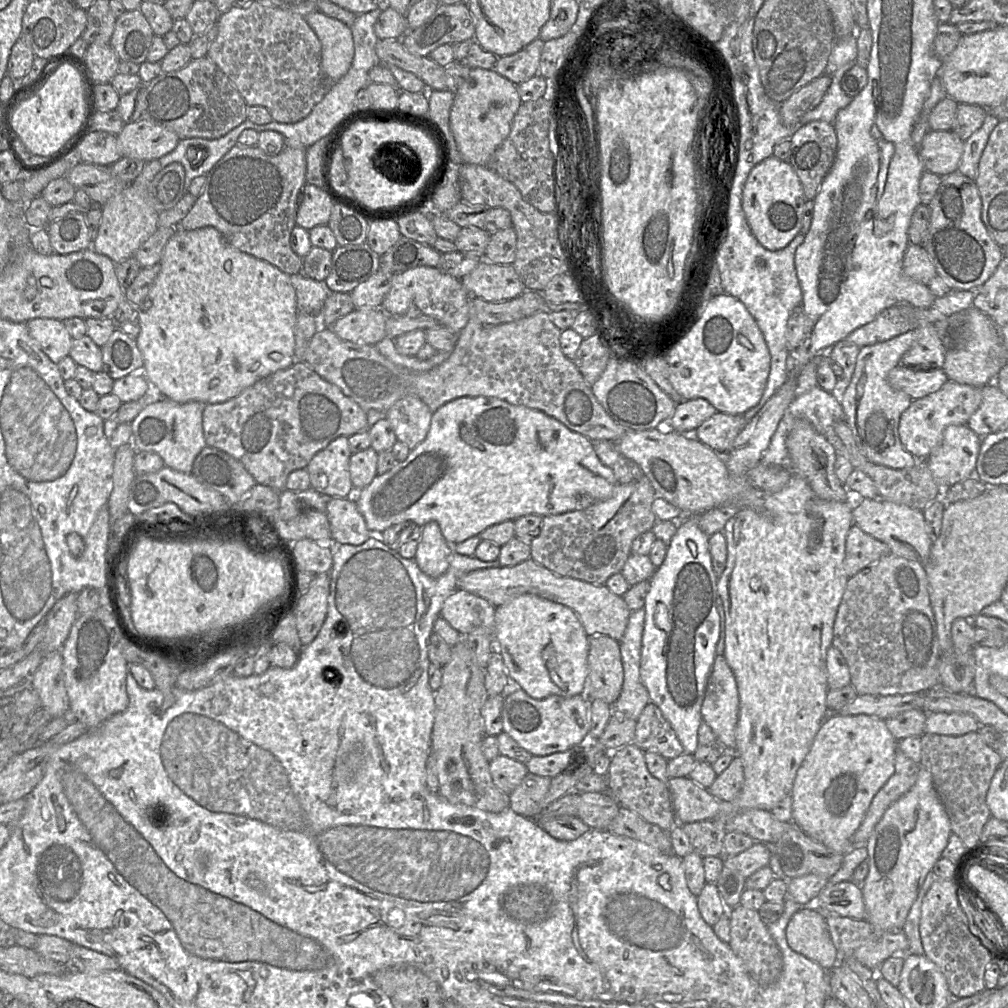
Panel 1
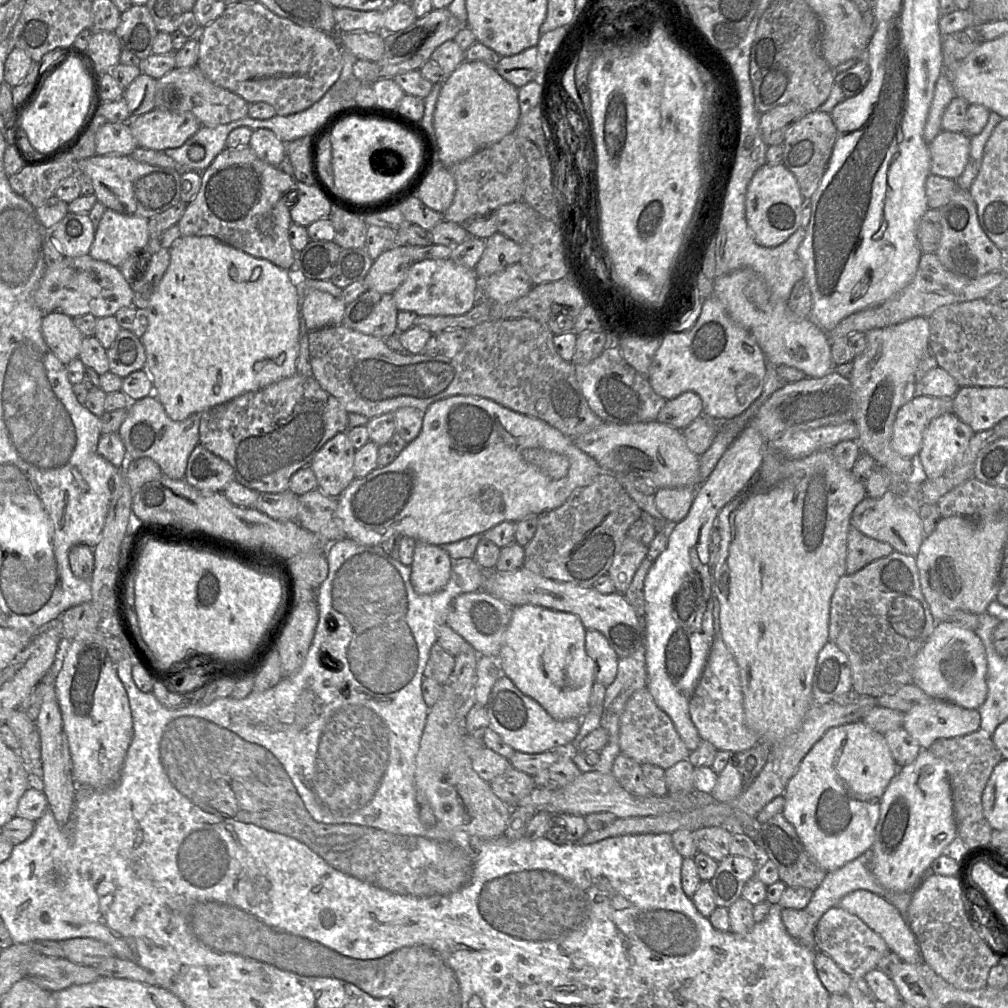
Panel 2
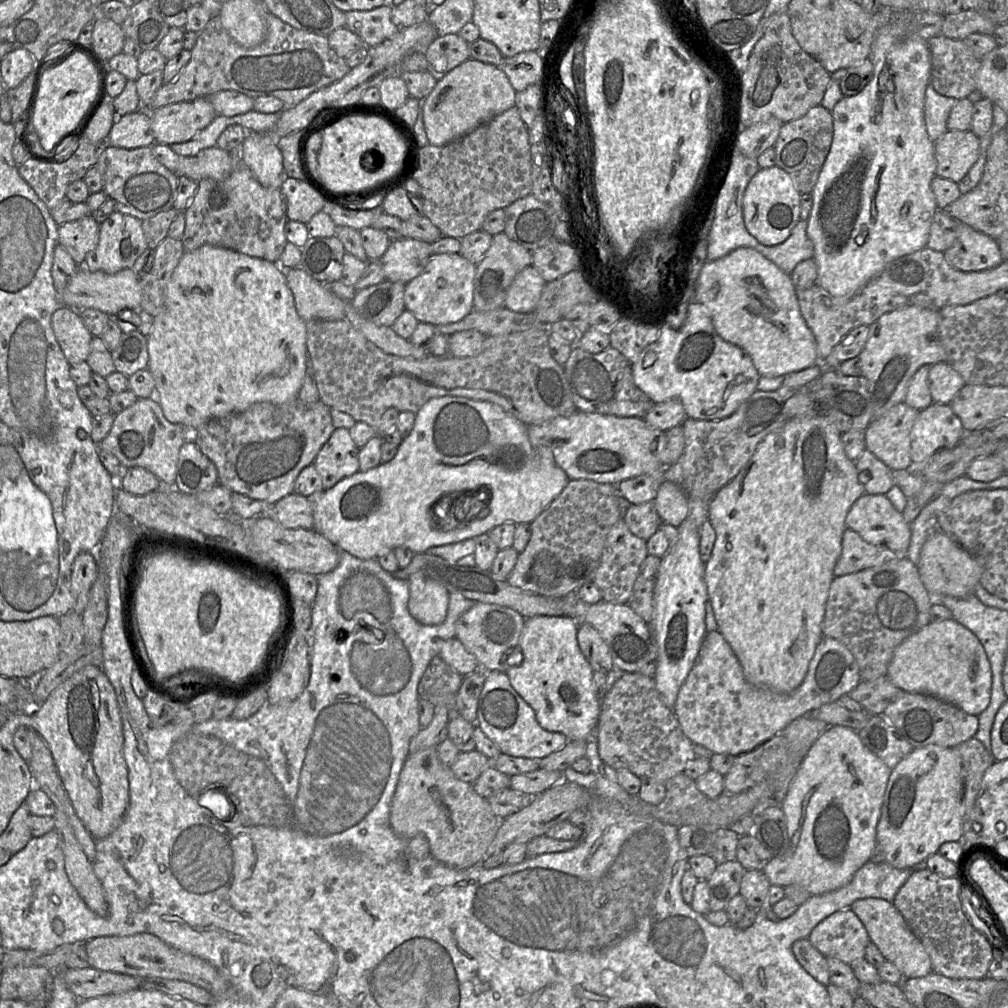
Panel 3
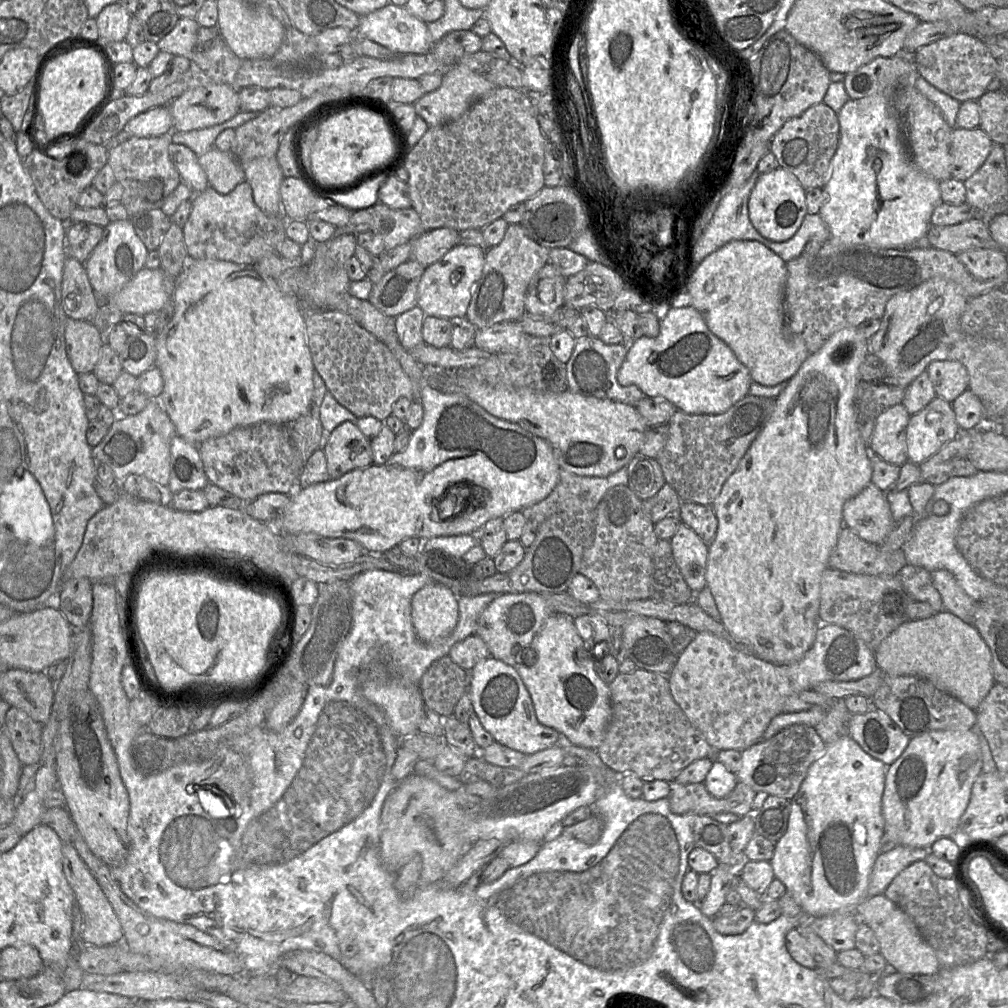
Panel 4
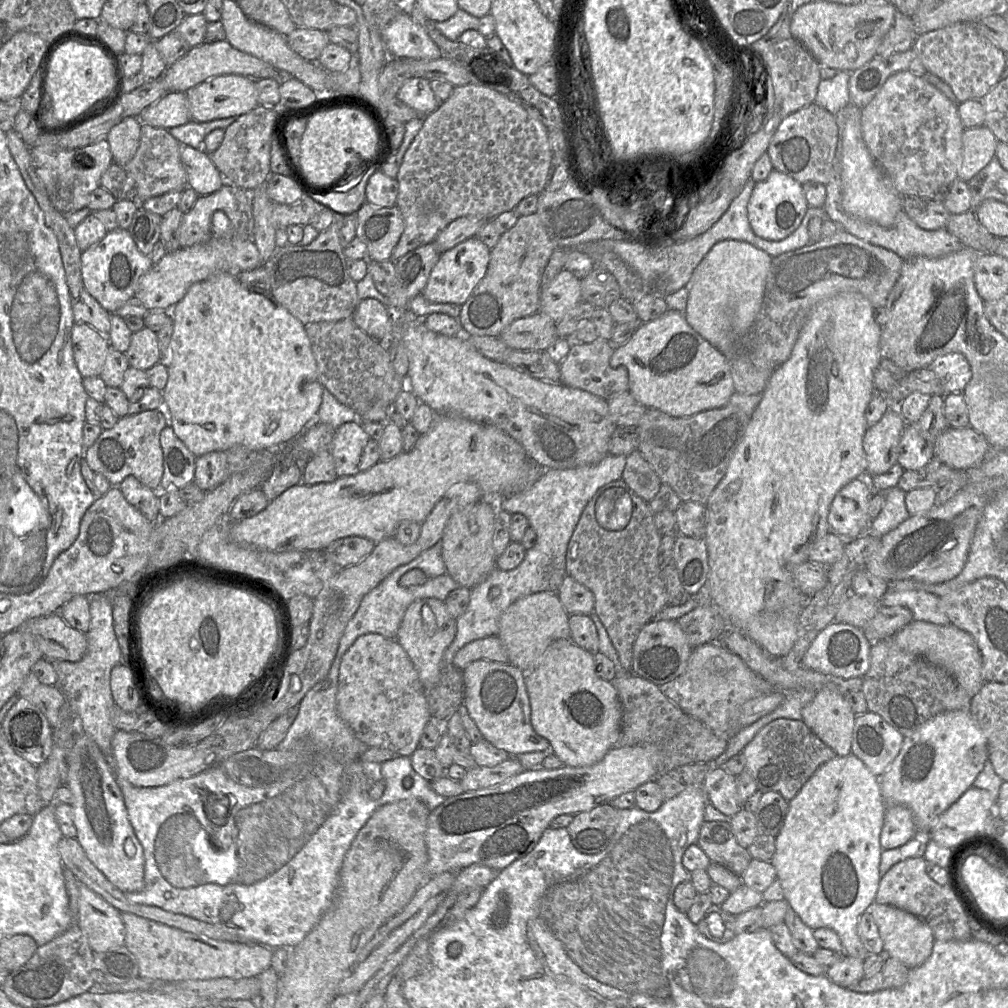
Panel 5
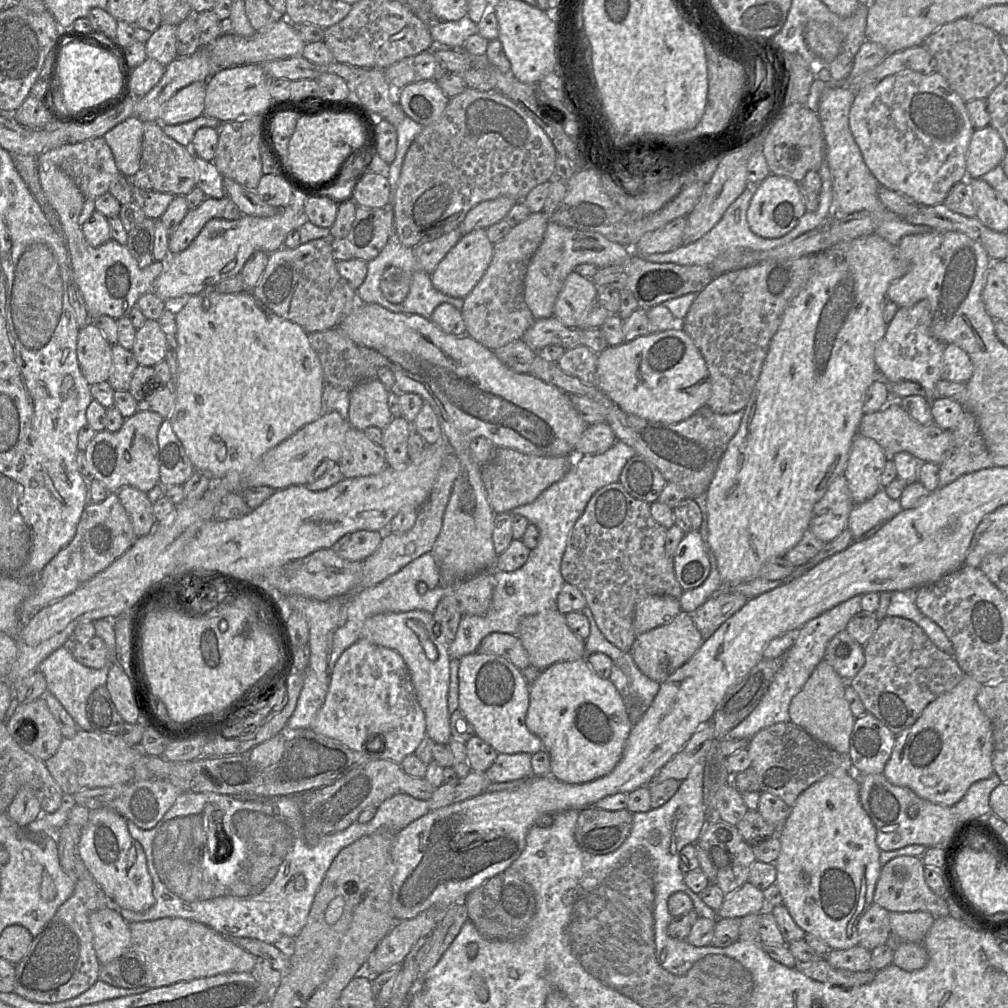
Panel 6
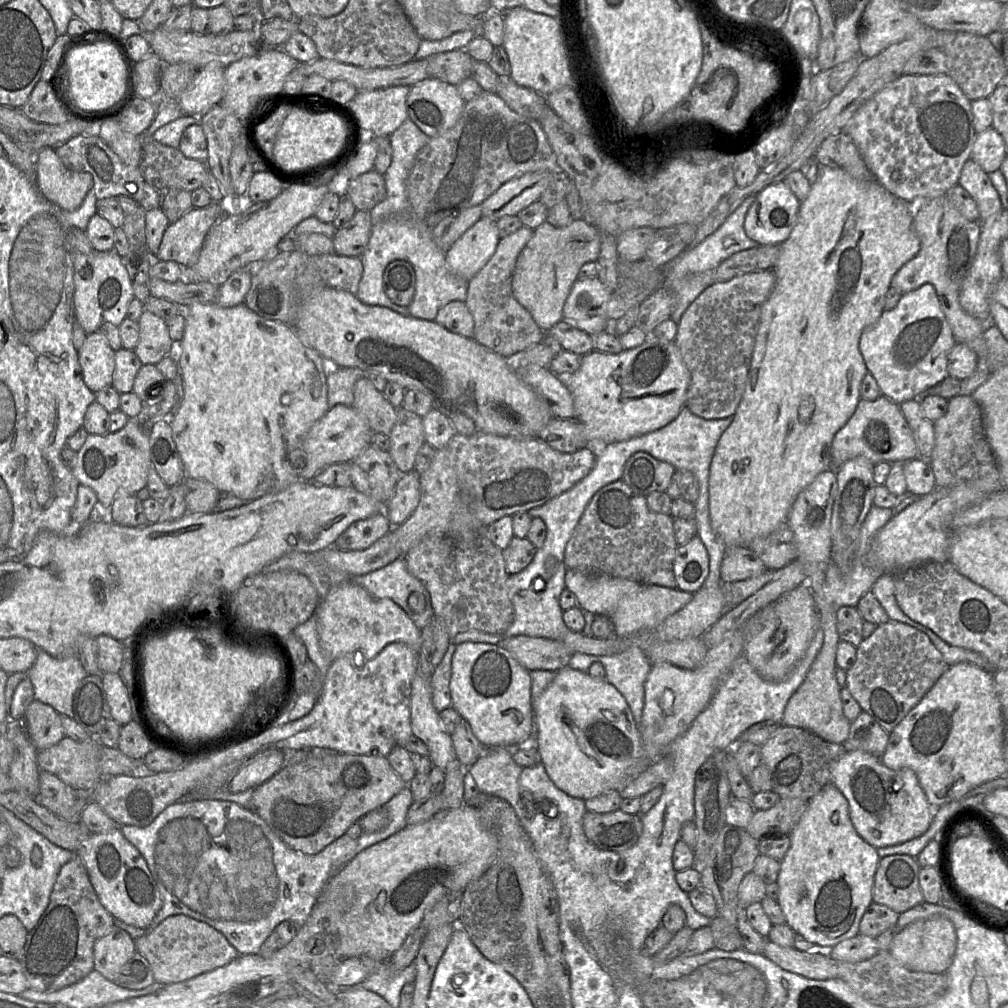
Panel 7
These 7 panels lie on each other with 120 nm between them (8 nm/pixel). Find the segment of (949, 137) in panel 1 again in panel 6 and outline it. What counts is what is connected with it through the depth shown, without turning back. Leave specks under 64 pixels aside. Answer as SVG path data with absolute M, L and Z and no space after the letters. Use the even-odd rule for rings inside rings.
M991 126L975 129L966 156L967 178L980 178L999 164L1007 148L999 133Z

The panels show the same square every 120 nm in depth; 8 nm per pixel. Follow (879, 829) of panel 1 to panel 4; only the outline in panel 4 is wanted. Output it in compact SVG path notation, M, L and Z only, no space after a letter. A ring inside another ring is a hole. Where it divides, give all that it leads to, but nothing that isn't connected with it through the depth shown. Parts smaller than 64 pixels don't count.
M976 729L934 730L910 739L901 756L887 767L882 814L887 832L898 845L930 848L939 838L951 837L970 800L973 784L982 772L983 759Z

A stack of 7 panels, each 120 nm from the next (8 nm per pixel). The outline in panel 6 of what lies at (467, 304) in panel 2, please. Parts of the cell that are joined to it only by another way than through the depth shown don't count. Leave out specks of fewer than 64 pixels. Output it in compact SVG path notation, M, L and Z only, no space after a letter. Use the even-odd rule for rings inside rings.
M485 229L463 235L431 274L434 288L451 297L465 298L485 274L493 257L493 249L494 244L489 241Z

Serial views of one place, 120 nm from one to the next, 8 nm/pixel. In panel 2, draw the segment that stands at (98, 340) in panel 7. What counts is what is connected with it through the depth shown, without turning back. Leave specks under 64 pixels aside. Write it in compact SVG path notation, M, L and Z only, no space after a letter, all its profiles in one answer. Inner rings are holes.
M61 312L46 313L42 318L41 331L47 346L64 365L79 358L84 336L72 317Z

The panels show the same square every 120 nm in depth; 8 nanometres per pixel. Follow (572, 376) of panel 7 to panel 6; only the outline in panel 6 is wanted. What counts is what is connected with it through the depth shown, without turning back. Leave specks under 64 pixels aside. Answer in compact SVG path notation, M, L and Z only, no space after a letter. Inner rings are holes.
M679 326L659 333L648 333L598 353L596 386L626 413L649 421L674 424L684 421L705 407L711 395L706 362L688 334Z

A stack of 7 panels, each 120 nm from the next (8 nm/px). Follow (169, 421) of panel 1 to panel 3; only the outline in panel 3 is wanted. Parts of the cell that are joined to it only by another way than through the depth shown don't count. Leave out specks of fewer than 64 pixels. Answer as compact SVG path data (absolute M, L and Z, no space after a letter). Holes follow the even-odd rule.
M152 396L138 398L133 405L116 414L110 432L97 446L113 454L124 468L144 468L153 473L164 486L175 487L179 450L188 440L189 434L185 426L171 423L165 418L158 400Z

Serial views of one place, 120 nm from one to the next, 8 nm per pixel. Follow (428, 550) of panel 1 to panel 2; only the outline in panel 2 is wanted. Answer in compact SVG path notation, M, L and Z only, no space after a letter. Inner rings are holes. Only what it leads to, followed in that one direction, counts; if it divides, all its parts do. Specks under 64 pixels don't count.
M417 542L411 568L411 583L418 594L441 591L450 579L452 559L441 546Z

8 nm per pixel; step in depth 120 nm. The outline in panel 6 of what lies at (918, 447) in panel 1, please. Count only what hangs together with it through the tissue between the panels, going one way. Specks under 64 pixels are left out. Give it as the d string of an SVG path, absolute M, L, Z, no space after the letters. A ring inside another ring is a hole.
M856 435L843 472L854 504L867 501L882 488L880 477L888 458L875 440Z

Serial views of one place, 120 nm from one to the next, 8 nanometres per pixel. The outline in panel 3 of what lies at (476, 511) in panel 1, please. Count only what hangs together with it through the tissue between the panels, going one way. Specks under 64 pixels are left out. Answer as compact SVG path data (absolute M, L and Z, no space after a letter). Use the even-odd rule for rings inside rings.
M462 396L434 397L428 400L416 413L414 427L399 445L398 452L393 459L386 463L381 463L367 471L358 471L349 477L345 477L332 488L322 490L313 498L314 530L328 538L332 543L338 546L341 551L347 551L353 556L362 559L379 558L389 551L395 550L399 546L406 546L415 553L422 553L432 547L474 538L489 532L492 528L505 522L512 522L515 524L521 522L532 523L533 520L561 493L569 481L570 479L566 472L556 464L551 448L547 446L533 447L528 437L528 425L504 411L499 405ZM474 491L475 497L477 497L477 507L473 504L474 500L467 499L464 502L461 500L464 495L469 495ZM440 501L447 502L447 504L444 504L447 506L450 504L450 508L448 508L446 512L447 518L443 518L442 514L439 517L437 504L439 504Z

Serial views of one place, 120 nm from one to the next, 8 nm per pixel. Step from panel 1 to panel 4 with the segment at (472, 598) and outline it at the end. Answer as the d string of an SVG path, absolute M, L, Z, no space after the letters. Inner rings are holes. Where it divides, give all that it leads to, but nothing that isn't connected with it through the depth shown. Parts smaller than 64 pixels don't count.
M535 592L507 593L495 598L481 613L475 635L487 645L491 657L515 667L522 663L522 652L532 645L544 623L553 612L542 594Z

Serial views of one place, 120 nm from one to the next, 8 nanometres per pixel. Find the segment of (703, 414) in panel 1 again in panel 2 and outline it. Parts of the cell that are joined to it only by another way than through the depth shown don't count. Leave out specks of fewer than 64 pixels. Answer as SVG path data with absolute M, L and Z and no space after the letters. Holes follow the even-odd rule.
M684 392L666 402L656 421L683 430L701 415L703 415L703 402L700 396L694 392Z

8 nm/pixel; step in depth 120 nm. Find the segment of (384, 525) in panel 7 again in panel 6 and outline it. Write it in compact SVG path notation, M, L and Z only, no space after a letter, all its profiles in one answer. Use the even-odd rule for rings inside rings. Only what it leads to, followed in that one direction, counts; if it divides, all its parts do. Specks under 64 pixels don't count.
M358 530L342 536L331 548L341 558L349 561L363 561L379 547L383 533Z

